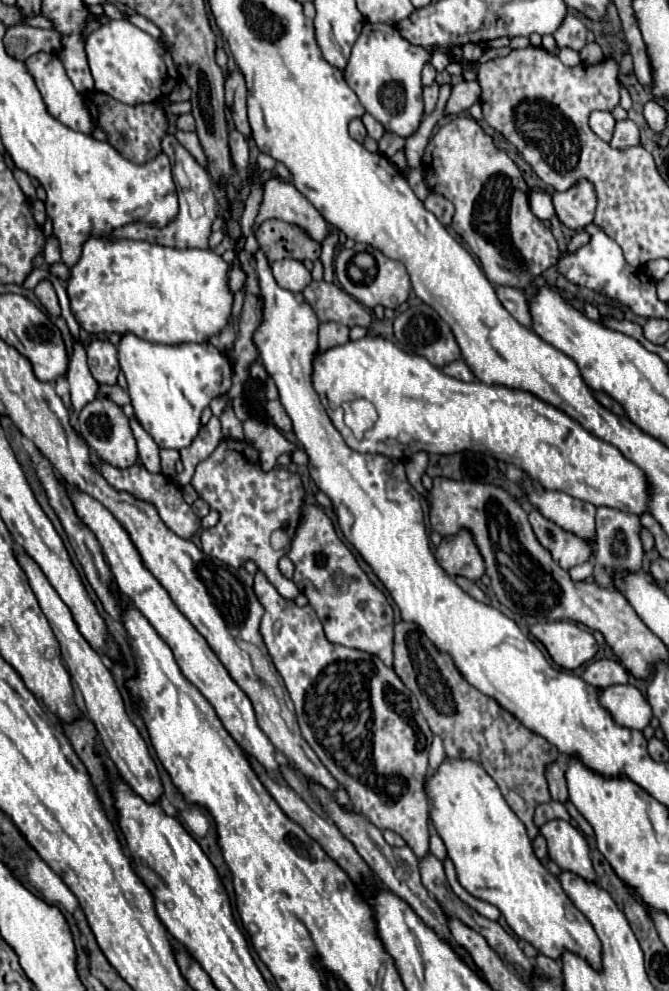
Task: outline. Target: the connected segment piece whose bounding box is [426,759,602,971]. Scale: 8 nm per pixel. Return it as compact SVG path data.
M446 759L440 765L440 769L432 777L428 777L426 795L432 801L432 809L430 809L432 825L442 837L448 849L448 857L454 861L460 885L470 895L496 905L500 913L506 917L506 923L510 925L510 929L520 939L530 943L538 953L558 961L564 955L564 951L570 951L582 957L592 969L600 971L602 969L602 945L592 923L584 917L580 909L574 907L574 903L564 893L560 881L538 861L532 849L532 841L526 835L524 823L520 823L520 819L508 807L494 779L474 761Z

